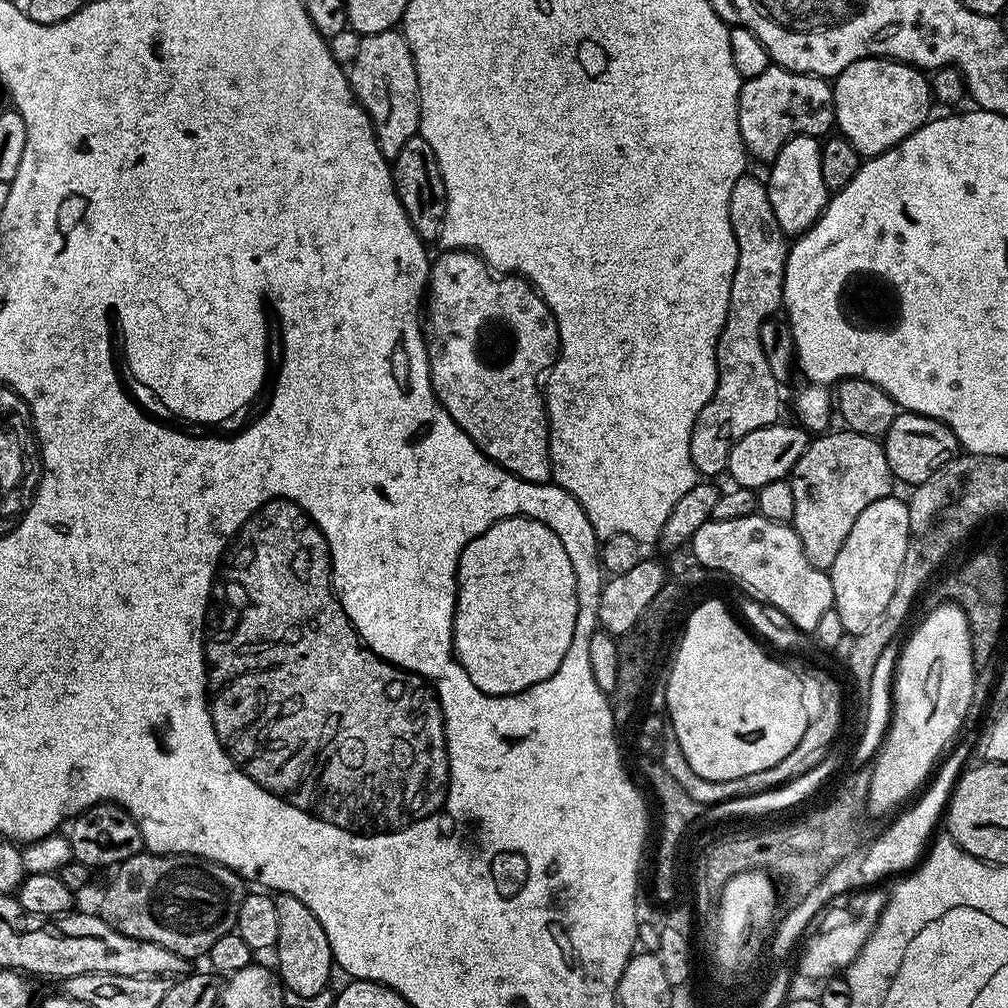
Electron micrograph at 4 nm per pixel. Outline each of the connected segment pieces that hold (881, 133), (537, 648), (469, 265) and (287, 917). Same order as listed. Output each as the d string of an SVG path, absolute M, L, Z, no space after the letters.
M873 58L854 62L835 76L832 93L835 127L864 158L879 156L895 148L927 124L933 115L934 99L929 77L921 69L900 60Z
M511 516L499 520L490 530L478 534L478 538L468 541L462 550L460 561L456 567L456 613L452 619L452 651L456 661L466 670L470 682L478 686L488 696L512 696L515 692L524 692L530 686L550 678L562 666L562 658L566 658L566 650L570 650L570 642L574 638L574 626L578 618L578 594L576 593L576 575L574 566L570 566L570 557L566 554L566 546L558 538L550 526L528 516Z
M444 250L439 254L441 256L437 260L435 257L430 264L430 275L426 289L426 315L422 320L424 345L428 347L430 378L436 400L447 410L450 418L454 418L454 422L458 422L458 426L472 439L474 446L478 446L478 450L482 450L482 454L486 454L498 466L502 466L507 472L526 482L549 483L552 480L552 459L548 449L548 413L544 410L542 377L556 363L556 358L560 354L560 331L556 325L554 314L548 309L544 299L536 293L535 288L523 276L493 274L488 265L475 252Z
M281 892L275 897L278 906L278 942L274 949L276 955L275 971L278 973L281 984L289 993L301 996L304 1000L312 1000L324 992L328 979L334 973L334 961L330 950L330 938L326 938L326 930L322 922L298 898L288 892Z

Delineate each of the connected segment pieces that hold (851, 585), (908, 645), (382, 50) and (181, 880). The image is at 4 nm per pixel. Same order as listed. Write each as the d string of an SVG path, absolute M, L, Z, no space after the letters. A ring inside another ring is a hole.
M893 494L878 502L870 502L870 506L866 506L866 510L858 514L858 522L854 522L850 534L846 534L846 542L842 542L842 550L838 550L838 558L834 558L832 563L832 607L838 610L838 618L842 618L844 630L851 636L864 633L882 615L882 610L886 610L894 595L895 586L898 585L903 559L910 553L908 539L913 539L914 521L908 513L907 503L903 499L900 501L898 496Z
M940 602L937 605L913 630L912 637L906 642L903 641L900 649L899 664L896 665L891 688L891 721L883 736L883 744L871 765L872 777L867 804L869 813L888 812L896 807L899 809L904 804L903 800L911 801L929 783L938 761L945 755L949 745L957 739L956 731L959 733L963 729L966 710L974 707L972 699L976 696L978 669L972 656L972 636L968 619L955 602Z
M403 31L361 36L358 58L354 58L347 73L352 93L374 126L382 154L390 162L395 160L398 150L402 150L402 146L420 131L418 74Z
M145 850L125 860L119 865L117 872L120 873L109 882L108 889L100 900L98 914L111 928L130 938L158 942L174 954L193 958L192 956L203 957L210 950L210 946L218 942L218 938L235 929L238 910L246 895L246 881L235 868L205 860L202 856Z

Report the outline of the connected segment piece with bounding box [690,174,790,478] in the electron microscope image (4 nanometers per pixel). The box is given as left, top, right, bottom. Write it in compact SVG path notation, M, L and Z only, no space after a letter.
M745 174L738 178L738 182L734 182L734 191L730 193L730 226L738 242L738 266L734 270L734 282L730 286L728 317L716 347L716 365L720 382L716 385L712 400L706 402L706 406L698 414L690 438L690 458L694 462L697 473L704 478L725 475L728 455L738 438L750 434L750 430L770 426L781 419L782 384L776 381L770 372L770 364L763 354L759 330L762 329L763 323L773 319L781 311L784 302L784 271L790 240L785 236L782 226L778 226L778 218L774 218L774 206L770 206L768 186L761 177L759 180L756 176Z

